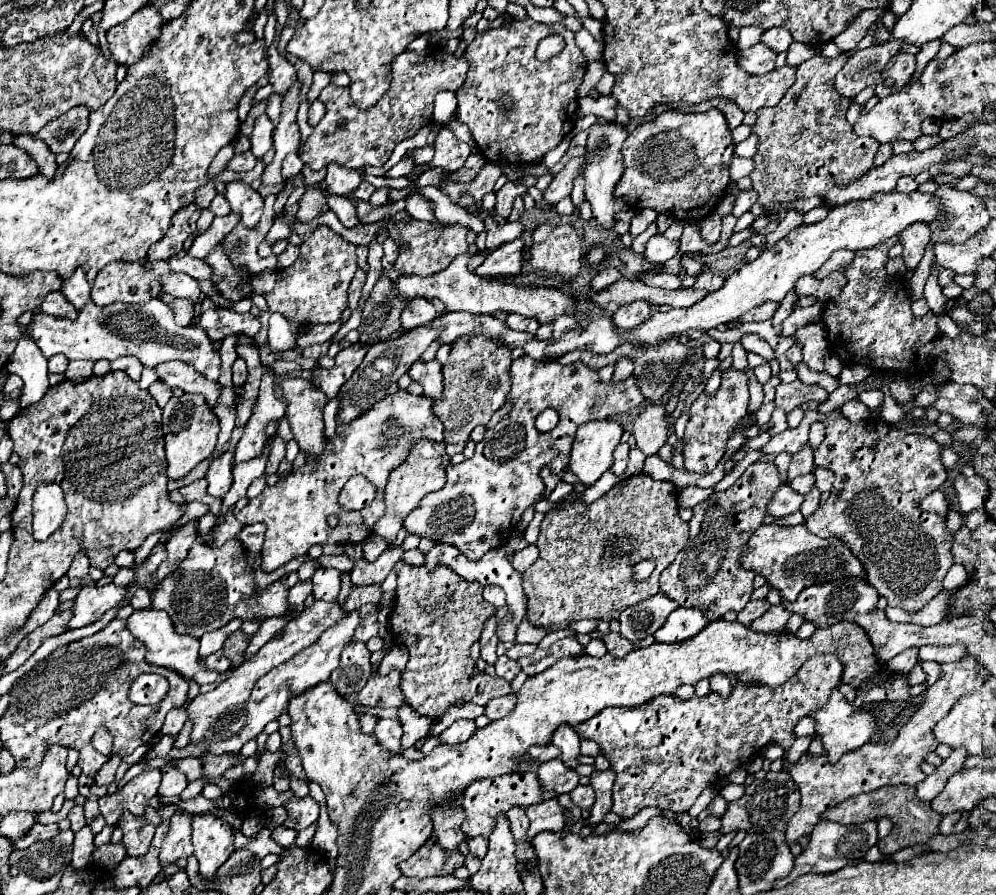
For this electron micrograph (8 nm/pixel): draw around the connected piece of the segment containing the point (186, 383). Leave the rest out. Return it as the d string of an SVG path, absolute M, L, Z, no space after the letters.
M166 362L158 364L154 368L158 380L168 384L170 388L182 388L184 392L202 394L208 402L208 406L216 406L216 400L220 396L220 386L216 382L206 380L202 374L198 374L190 364L182 362Z

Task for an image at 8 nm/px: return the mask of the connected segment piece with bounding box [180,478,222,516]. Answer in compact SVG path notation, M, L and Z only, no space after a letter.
M202 478L202 480L194 480L192 484L180 488L180 492L184 492L184 498L186 498L188 502L194 502L194 500L196 500L196 502L208 504L210 510L212 510L212 514L218 516L220 506L222 506L222 500L220 500L220 498L214 498L214 496L210 496L210 494L206 492L206 480L204 480L204 478Z

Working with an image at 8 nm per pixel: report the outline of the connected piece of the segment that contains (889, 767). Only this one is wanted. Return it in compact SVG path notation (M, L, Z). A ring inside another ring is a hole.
M970 654L960 662L942 664L944 676L940 678L940 682L936 682L934 686L928 688L922 706L914 712L910 722L906 726L902 726L902 730L898 732L898 736L890 744L866 743L860 750L844 754L836 764L830 764L824 754L816 756L816 758L810 758L808 754L804 754L800 758L800 762L794 766L788 766L788 762L784 762L784 770L790 770L794 782L800 788L800 794L802 794L800 810L788 822L786 842L792 844L792 842L798 842L800 836L810 834L812 828L816 826L816 822L820 820L822 812L830 806L844 802L846 798L852 798L852 796L862 794L862 792L872 792L872 790L886 786L886 784L916 786L918 782L922 782L926 778L926 774L920 770L920 764L922 764L924 756L928 752L936 750L936 746L938 746L938 740L934 740L932 728L934 728L934 724L938 724L946 716L950 706L964 692L970 690L968 678L978 674L978 666L980 666L978 660Z

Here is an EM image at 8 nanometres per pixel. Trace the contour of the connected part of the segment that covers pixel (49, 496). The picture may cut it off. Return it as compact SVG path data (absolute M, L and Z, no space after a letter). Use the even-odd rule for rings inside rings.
M42 484L34 494L34 540L46 540L66 516L66 500L58 484Z

